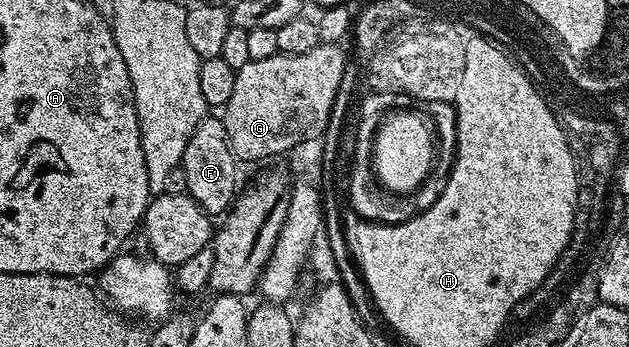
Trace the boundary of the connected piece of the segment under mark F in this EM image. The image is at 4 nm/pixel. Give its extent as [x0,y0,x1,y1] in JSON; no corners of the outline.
[181,116,238,216]

